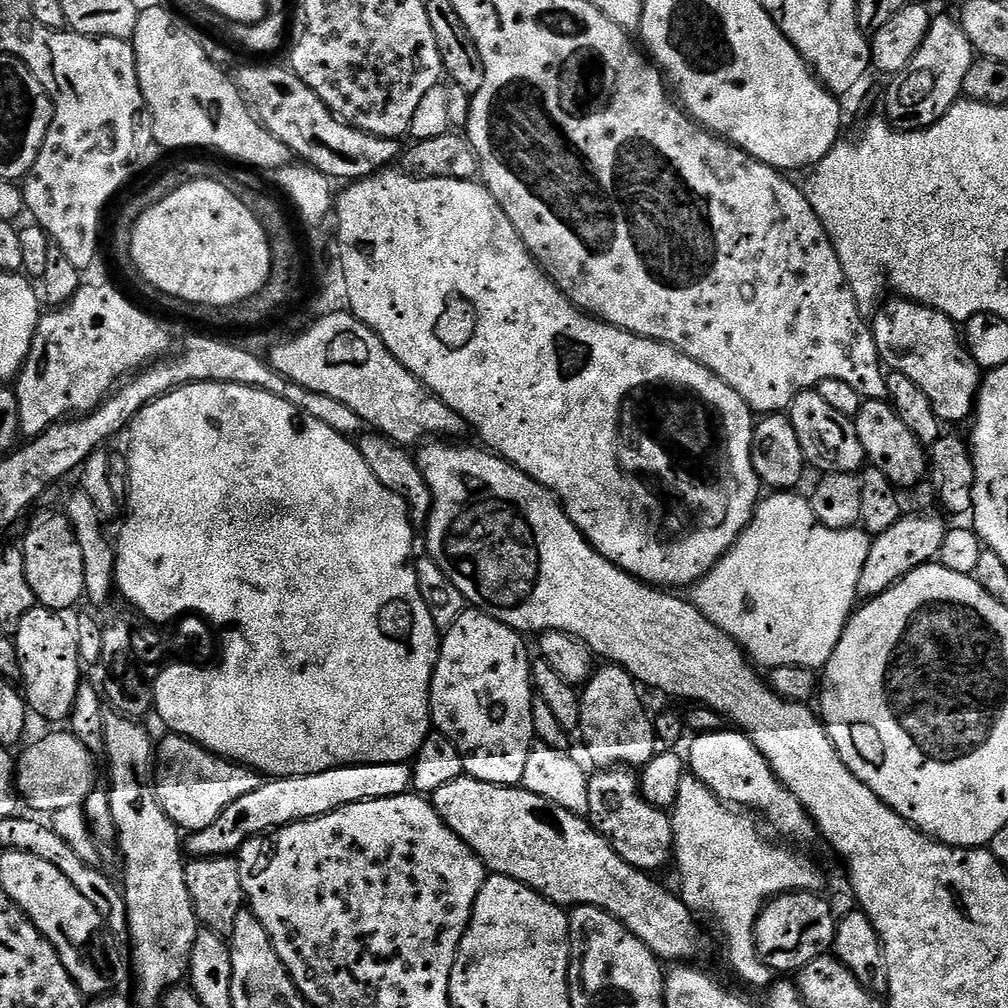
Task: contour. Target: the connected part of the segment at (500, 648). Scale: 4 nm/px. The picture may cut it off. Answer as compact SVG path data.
M466 610L456 619L451 626L443 633L440 642L440 653L436 659L436 669L432 675L432 689L428 704L432 708L432 723L435 731L441 732L458 750L464 759L464 770L467 775L473 776L475 780L490 782L491 784L503 784L505 786L516 786L521 783L526 774L526 758L530 758L530 750L534 743L536 731L532 721L532 702L534 699L534 689L532 686L532 660L528 656L528 648L524 645L525 637L516 632L510 626L498 622L492 616L487 616L485 612L479 610Z

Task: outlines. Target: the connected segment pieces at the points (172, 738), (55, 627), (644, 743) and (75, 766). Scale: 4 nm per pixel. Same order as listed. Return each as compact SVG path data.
M169 734L159 741L156 749L156 793L162 810L176 824L177 828L191 834L210 826L226 806L234 806L238 798L246 798L258 790L262 776L234 760L225 760L208 752L202 745L187 740L185 736Z
M39 606L32 608L14 634L18 658L20 659L19 679L24 680L22 691L28 707L44 720L67 721L72 714L74 698L82 683L80 668L82 661L76 645L75 631L64 621L63 615Z
M600 667L593 671L592 677L580 692L582 718L578 736L584 739L584 744L588 747L589 758L600 770L649 764L656 757L658 741L653 717L648 717L648 712L640 701L641 689L625 668Z
M71 731L52 732L36 740L14 764L16 790L36 814L51 814L66 810L66 806L83 806L86 798L97 787L97 757Z

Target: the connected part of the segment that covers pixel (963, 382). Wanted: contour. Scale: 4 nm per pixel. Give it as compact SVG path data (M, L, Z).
M903 298L885 299L876 317L871 317L870 327L872 337L880 351L880 359L891 371L898 374L906 374L906 378L912 379L922 389L922 394L930 398L930 406L934 406L934 414L945 425L960 424L971 421L976 407L976 396L980 392L982 368L974 362L971 351L966 347L962 339L961 329L957 321L951 320L946 314L942 314L933 308L927 308L925 304L917 304L915 300Z

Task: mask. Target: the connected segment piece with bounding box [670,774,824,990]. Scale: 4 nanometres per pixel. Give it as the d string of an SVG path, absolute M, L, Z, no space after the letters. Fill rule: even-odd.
M685 774L682 786L678 786L678 798L671 808L672 829L674 830L674 868L680 871L680 888L678 895L687 908L693 913L705 912L716 919L718 927L724 931L724 940L728 943L728 960L736 971L736 976L744 984L752 988L767 990L772 987L774 973L756 949L756 923L760 911L768 901L783 892L815 892L821 891L824 876L820 868L808 856L800 852L791 852L788 848L779 848L776 844L767 844L756 833L756 824L751 815L740 810L733 810L724 801L715 796L698 777Z

